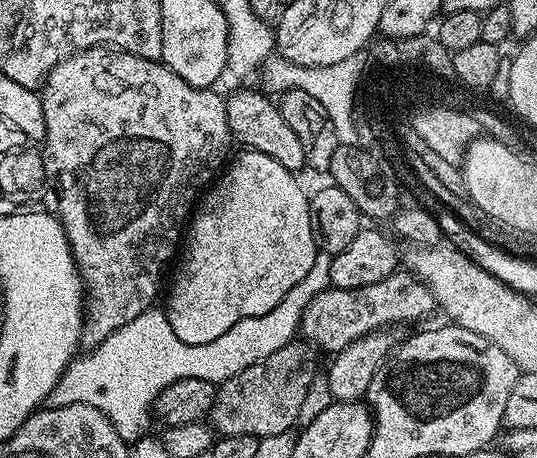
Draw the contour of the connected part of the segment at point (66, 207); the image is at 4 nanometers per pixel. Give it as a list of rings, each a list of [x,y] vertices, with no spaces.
[[[114,47],[81,49],[78,53],[66,57],[61,63],[57,63],[57,67],[53,67],[53,71],[47,74],[41,86],[45,117],[45,131],[41,134],[41,141],[43,141],[41,149],[44,154],[51,153],[56,167],[59,168],[59,210],[57,210],[57,216],[63,224],[71,254],[85,286],[85,320],[81,338],[84,346],[100,345],[106,337],[113,335],[113,331],[133,323],[133,319],[137,319],[137,315],[141,315],[156,304],[155,296],[159,293],[159,280],[163,277],[163,268],[170,263],[171,256],[173,256],[173,261],[181,245],[179,228],[182,225],[184,228],[201,191],[206,190],[212,178],[224,168],[229,157],[227,148],[233,145],[233,138],[227,122],[226,100],[222,96],[218,97],[215,92],[214,88],[198,89],[185,83],[185,79],[181,79],[181,75],[174,73],[168,65],[164,65],[162,60],[150,61],[132,53],[124,53]]]

